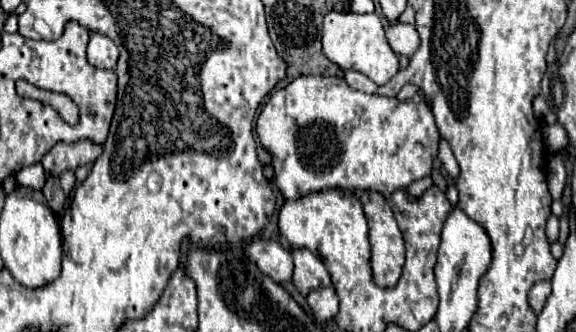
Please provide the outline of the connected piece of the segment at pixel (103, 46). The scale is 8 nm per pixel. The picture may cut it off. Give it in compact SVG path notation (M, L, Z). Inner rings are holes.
M95 32L91 34L89 46L87 46L87 60L91 60L91 64L95 64L97 68L113 70L119 60L119 48L109 36Z

